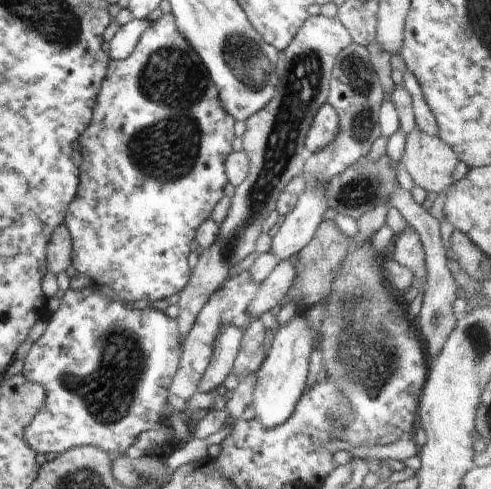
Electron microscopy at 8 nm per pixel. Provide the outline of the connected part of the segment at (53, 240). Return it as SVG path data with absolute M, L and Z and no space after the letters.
M60 224L52 232L52 236L46 244L47 269L55 275L68 270L71 265L71 252L72 240L70 233L64 224Z

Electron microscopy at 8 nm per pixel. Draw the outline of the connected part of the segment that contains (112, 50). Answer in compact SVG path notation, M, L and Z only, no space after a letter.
M151 18L134 19L132 22L113 27L107 37L109 41L107 54L110 60L126 60L150 21Z

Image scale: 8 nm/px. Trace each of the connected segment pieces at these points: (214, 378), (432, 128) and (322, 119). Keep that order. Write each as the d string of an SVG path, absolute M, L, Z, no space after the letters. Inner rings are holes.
M233 323L220 328L220 340L214 344L212 360L202 376L198 385L199 392L213 392L224 383L225 379L233 372L233 364L239 351L243 332Z
M406 69L403 76L403 86L412 98L413 113L417 127L430 136L438 134L438 125L430 107L426 104L422 89L414 74Z
M325 103L322 105L304 139L306 154L314 153L326 146L330 146L338 134L339 118L336 110Z

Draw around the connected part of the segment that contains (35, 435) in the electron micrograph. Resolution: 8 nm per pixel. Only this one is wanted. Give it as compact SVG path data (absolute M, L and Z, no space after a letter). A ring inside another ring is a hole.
M95 284L90 287L83 288L81 290L68 289L64 296L59 300L60 305L56 312L52 313L51 318L48 321L45 332L33 343L27 356L23 360L24 366L22 370L22 376L28 380L28 382L36 382L36 384L42 384L44 392L46 392L46 402L40 409L40 412L36 414L34 420L26 426L24 430L24 442L26 446L30 447L30 450L34 450L35 453L42 454L62 454L66 450L70 450L79 446L94 446L106 454L116 454L125 452L136 443L137 437L146 430L155 430L156 427L162 423L167 422L167 418L170 413L170 405L168 403L168 388L174 374L178 370L178 362L182 356L181 343L180 343L180 330L178 330L178 322L174 318L168 317L164 312L154 308L144 308L141 310L126 307L125 302L114 301L107 295L102 294L100 289L96 288Z

